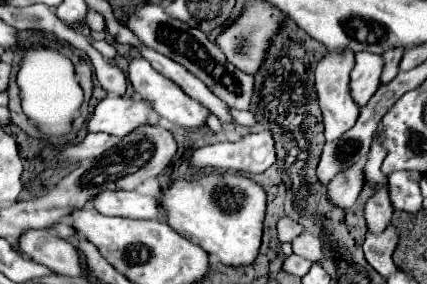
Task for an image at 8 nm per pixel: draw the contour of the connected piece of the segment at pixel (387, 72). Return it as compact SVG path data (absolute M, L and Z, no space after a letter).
M394 48L390 52L384 52L384 68L382 68L382 76L380 76L380 84L388 84L390 80L394 80L394 76L398 74L398 62L402 60L404 48Z

